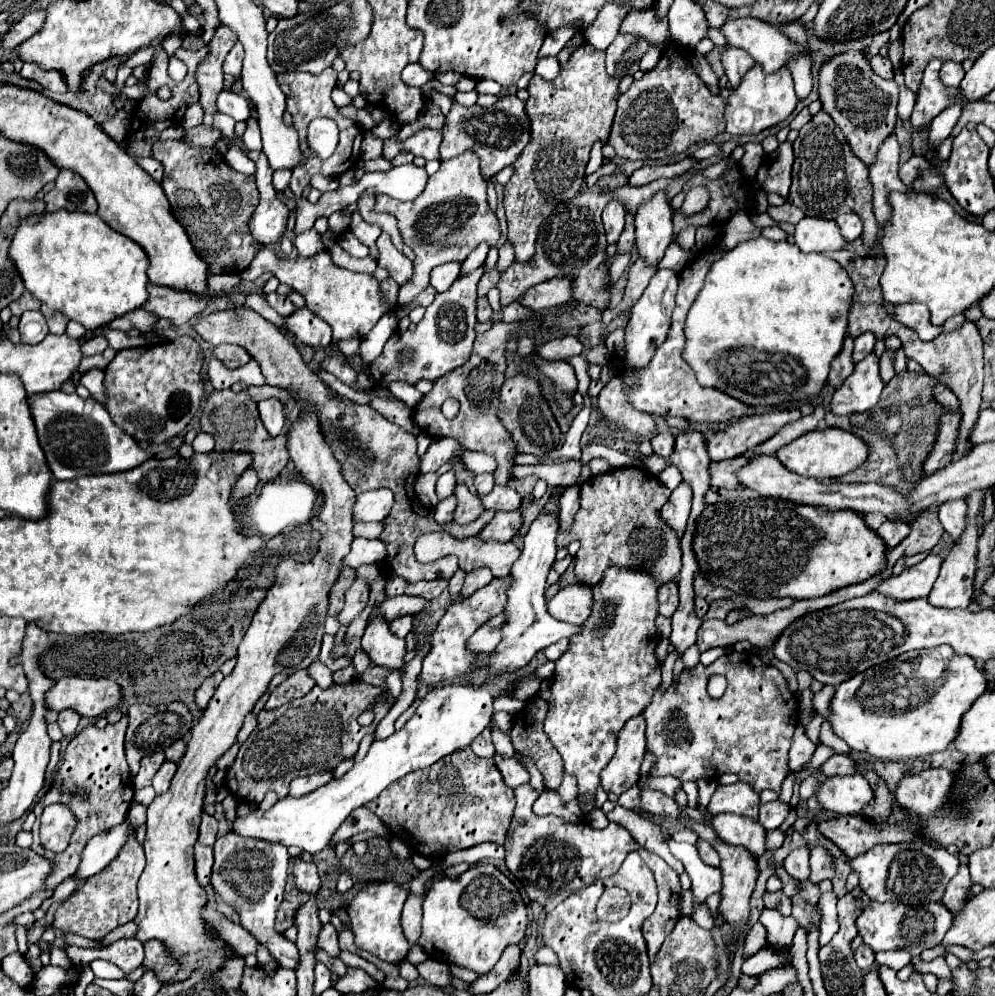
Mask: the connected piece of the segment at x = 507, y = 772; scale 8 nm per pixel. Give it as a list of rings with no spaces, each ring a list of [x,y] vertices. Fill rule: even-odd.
[[[495,754],[495,764],[501,770],[509,788],[517,788],[519,784],[527,784],[531,780],[527,768],[517,758],[501,758],[499,754]]]

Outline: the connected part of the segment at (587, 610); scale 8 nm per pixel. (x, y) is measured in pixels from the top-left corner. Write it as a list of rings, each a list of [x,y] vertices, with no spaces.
[[[569,584],[561,588],[547,604],[547,610],[553,618],[571,624],[583,624],[587,616],[591,616],[591,608],[593,596],[591,588],[585,584]]]

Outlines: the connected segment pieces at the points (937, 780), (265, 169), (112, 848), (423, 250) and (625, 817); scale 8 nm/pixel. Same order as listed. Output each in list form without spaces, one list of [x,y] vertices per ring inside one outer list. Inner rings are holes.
[[[927,768],[917,774],[907,774],[895,790],[897,804],[907,812],[931,816],[947,806],[947,792],[953,784],[953,772],[945,768]]]
[[[247,152],[247,156],[255,162],[255,180],[257,180],[257,190],[259,190],[259,206],[255,208],[251,220],[249,220],[249,230],[251,236],[267,246],[279,242],[279,238],[285,234],[287,228],[287,216],[289,208],[275,196],[275,188],[271,184],[271,166],[267,162],[267,156],[263,152]]]
[[[125,820],[123,824],[111,828],[111,832],[101,832],[99,836],[91,838],[83,850],[83,860],[77,876],[89,878],[101,872],[107,864],[111,864],[111,860],[115,860],[119,848],[127,842],[127,836],[131,834],[133,834],[133,826],[129,824],[129,820]]]
[[[463,152],[457,158],[445,160],[439,172],[427,180],[427,188],[413,202],[399,202],[379,194],[373,210],[395,214],[403,242],[415,252],[413,276],[399,288],[399,306],[413,302],[417,294],[429,286],[429,274],[435,266],[445,262],[463,262],[481,242],[495,246],[501,238],[499,220],[487,204],[485,180],[479,172],[479,156],[473,152]]]
[[[615,806],[611,812],[607,812],[607,818],[609,818],[609,820],[615,820],[615,822],[619,822],[619,824],[625,824],[627,830],[633,830],[635,840],[637,840],[643,848],[647,848],[649,852],[661,856],[679,876],[685,872],[683,864],[669,852],[661,828],[657,828],[653,822],[649,822],[649,820],[645,820],[643,816],[635,814],[633,810],[627,810],[627,808],[621,808],[621,806]]]

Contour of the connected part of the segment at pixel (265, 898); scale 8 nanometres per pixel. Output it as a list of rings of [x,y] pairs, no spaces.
[[[227,832],[215,840],[215,864],[211,886],[215,892],[231,904],[241,916],[241,926],[249,930],[269,952],[275,956],[279,966],[287,970],[297,970],[299,966],[299,950],[297,946],[275,932],[275,912],[283,900],[283,890],[287,882],[290,856],[287,846],[283,844],[267,844],[265,840],[251,840],[239,836],[237,832]]]

